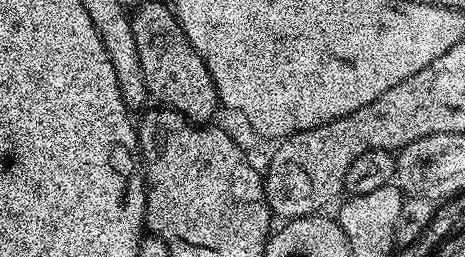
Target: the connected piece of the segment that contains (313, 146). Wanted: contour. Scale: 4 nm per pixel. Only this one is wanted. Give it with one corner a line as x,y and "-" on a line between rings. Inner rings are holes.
338,117
326,125
318,125
318,129
306,129
302,133
293,133
287,139
279,140
277,147
280,148
273,153
272,160
268,163
268,171
263,172
266,201
273,216
287,221
303,215
315,215
323,212
327,203
335,204
344,191
346,169
350,169
350,165
356,158
362,157
360,149
366,143
364,137
366,137
364,127
346,127
346,121

